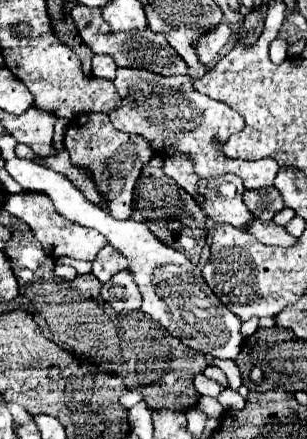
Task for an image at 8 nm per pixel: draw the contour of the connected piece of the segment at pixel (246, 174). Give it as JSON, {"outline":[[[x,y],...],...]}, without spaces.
{"outline":[[[117,68],[117,78],[113,82],[123,98],[123,106],[109,116],[111,124],[121,132],[145,136],[157,156],[171,156],[175,150],[181,150],[195,160],[195,172],[199,172],[201,178],[215,178],[231,172],[243,180],[247,190],[273,184],[279,170],[275,160],[263,158],[241,164],[239,160],[223,156],[223,144],[231,134],[243,130],[243,118],[227,104],[199,94],[189,76],[165,78],[141,68]]]}

